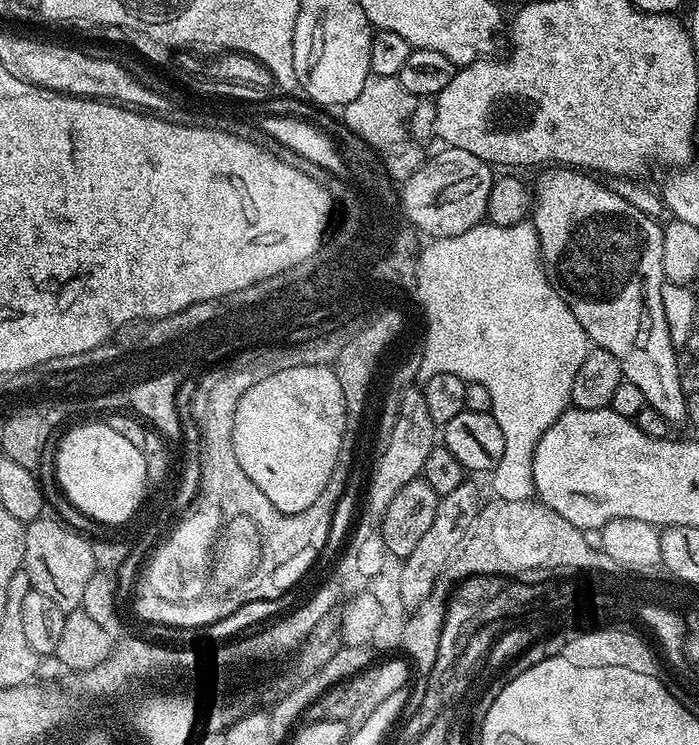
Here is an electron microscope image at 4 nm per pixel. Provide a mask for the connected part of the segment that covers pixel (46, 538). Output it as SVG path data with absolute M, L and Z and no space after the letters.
M47 516L29 521L24 532L26 550L23 571L30 578L33 591L49 595L66 614L77 611L83 591L98 566L91 544L78 533Z

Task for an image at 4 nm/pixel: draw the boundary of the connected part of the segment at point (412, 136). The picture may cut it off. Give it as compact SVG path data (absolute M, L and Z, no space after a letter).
M369 75L366 86L362 86L362 91L351 102L342 105L341 112L345 126L352 128L356 124L357 138L377 150L407 140L427 141L427 136L431 137L436 127L435 103L427 96L410 94L410 90L394 76Z

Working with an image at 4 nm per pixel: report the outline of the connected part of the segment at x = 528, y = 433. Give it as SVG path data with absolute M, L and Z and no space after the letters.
M481 222L474 225L470 230L466 230L464 234L454 234L453 236L441 236L428 242L421 252L415 257L415 261L420 264L420 296L424 296L424 304L428 304L428 324L426 325L426 331L422 336L422 345L424 344L424 350L419 353L418 358L424 361L424 370L418 374L421 381L434 378L434 374L458 374L458 378L462 378L468 384L477 384L478 386L486 386L486 391L490 393L490 402L492 403L492 416L498 422L498 427L502 430L502 439L506 442L506 450L502 454L502 462L498 462L498 466L490 474L490 480L492 480L492 488L494 491L495 499L498 500L526 500L533 495L534 489L532 487L532 463L534 462L534 450L538 446L538 442L542 438L542 434L546 434L546 430L550 430L550 426L556 421L560 415L566 411L569 407L572 399L572 387L574 386L574 378L578 374L578 370L582 370L582 362L586 362L588 353L590 351L590 341L586 330L582 330L582 322L578 322L578 318L574 318L574 314L570 310L570 306L560 296L560 293L552 287L552 283L548 280L547 274L544 273L544 264L540 260L540 243L538 242L538 234L536 229L532 227L531 223L523 222L515 224L514 226L494 226L487 222Z

